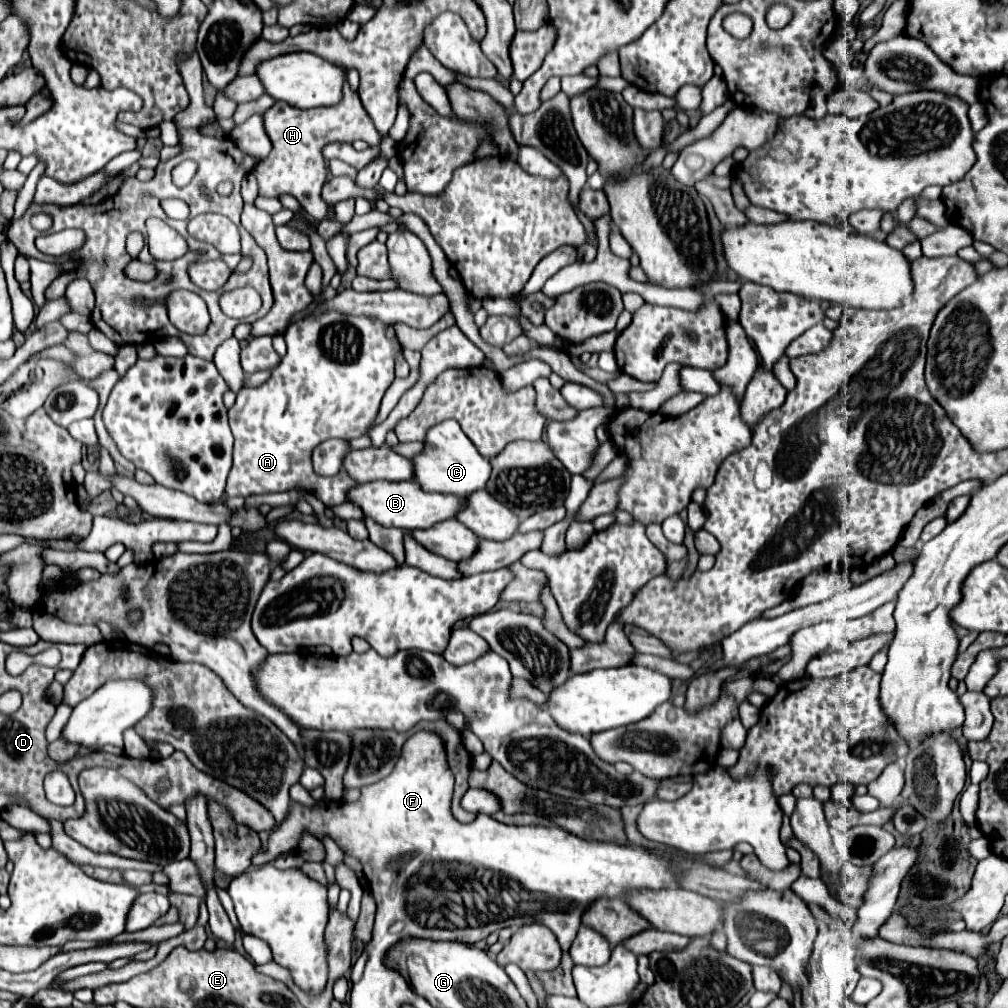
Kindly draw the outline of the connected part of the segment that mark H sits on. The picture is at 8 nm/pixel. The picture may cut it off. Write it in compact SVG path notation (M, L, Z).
M348 81L342 87L342 99L332 107L298 109L288 103L274 103L264 115L264 129L272 141L272 151L254 167L260 193L266 197L278 197L282 193L294 195L312 221L322 221L326 217L326 203L322 199L322 185L326 181L326 161L322 157L322 147L332 141L352 143L356 139L368 145L380 145L382 135L376 131L370 115L364 111L360 97Z

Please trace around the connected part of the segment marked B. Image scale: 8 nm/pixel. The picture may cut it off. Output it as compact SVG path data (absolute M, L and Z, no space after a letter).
M372 481L372 483L358 483L348 491L348 501L362 509L364 517L374 519L384 527L398 527L404 531L412 529L426 529L438 521L452 519L460 511L464 499L456 495L442 495L442 493L426 493L412 481Z

